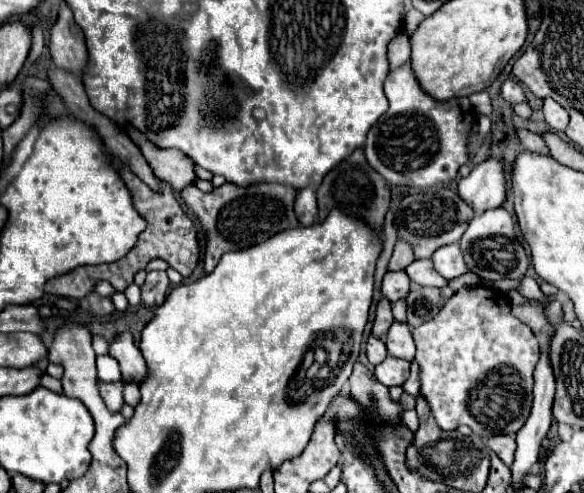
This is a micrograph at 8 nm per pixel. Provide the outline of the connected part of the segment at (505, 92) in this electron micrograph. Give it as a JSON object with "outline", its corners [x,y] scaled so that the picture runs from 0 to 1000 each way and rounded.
{"outline":[[[865,164],[861,176],[858,176],[858,193],[861,193],[865,205],[872,205],[872,209],[878,209],[878,213],[902,205],[896,176],[892,176],[889,168],[882,168],[882,164]]]}

